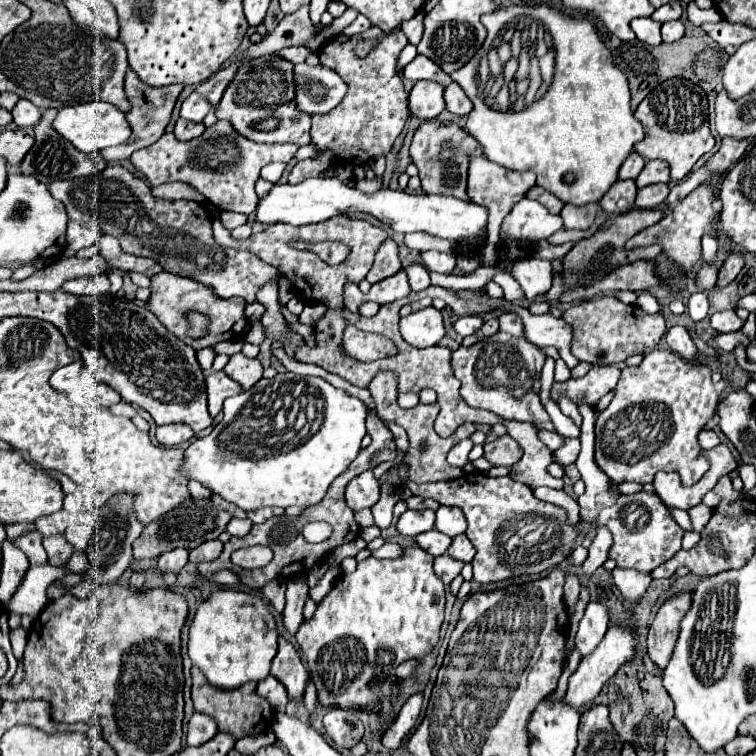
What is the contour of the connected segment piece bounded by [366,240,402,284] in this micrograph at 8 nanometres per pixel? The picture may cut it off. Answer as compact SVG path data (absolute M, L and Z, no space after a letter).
M386 240L386 242L380 246L380 250L378 250L376 260L374 260L374 266L372 266L372 270L368 272L366 280L368 280L370 284L376 284L376 282L380 282L380 280L384 280L384 278L390 278L392 274L398 274L400 270L402 270L402 264L400 264L400 260L398 260L396 242L394 242L394 240Z

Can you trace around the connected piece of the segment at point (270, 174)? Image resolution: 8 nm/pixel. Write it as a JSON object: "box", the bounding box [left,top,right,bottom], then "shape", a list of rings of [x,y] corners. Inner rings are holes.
{"box":[262,162,286,184],"shape":[[[272,162],[272,164],[268,164],[268,166],[262,168],[262,178],[268,180],[268,182],[272,182],[272,184],[276,184],[280,180],[284,168],[286,168],[284,162]]]}

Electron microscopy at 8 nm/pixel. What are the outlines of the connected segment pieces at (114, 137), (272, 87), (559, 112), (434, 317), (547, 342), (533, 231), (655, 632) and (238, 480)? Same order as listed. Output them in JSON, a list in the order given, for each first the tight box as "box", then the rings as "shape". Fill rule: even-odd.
[{"box":[52,100,130,152],"shape":[[[102,100],[60,108],[58,116],[52,122],[52,128],[62,138],[72,142],[76,146],[76,150],[80,150],[80,152],[96,152],[96,150],[104,150],[108,146],[118,146],[118,144],[126,142],[130,136],[130,126],[126,122],[126,116],[116,106],[106,104]]]},{"box":[216,54,310,144],"shape":[[[274,54],[248,62],[242,70],[238,70],[238,76],[234,76],[234,82],[226,88],[222,102],[216,106],[216,118],[230,120],[238,134],[254,142],[310,144],[310,116],[302,114],[294,102],[292,64],[276,58]]]},{"box":[450,4,644,204],"shape":[[[546,4],[512,5],[498,8],[481,17],[487,38],[480,50],[460,70],[450,74],[466,92],[474,108],[468,114],[466,130],[472,134],[488,160],[512,172],[532,170],[538,176],[538,186],[550,190],[568,204],[598,202],[608,188],[618,180],[618,170],[632,152],[634,142],[644,138],[642,124],[630,110],[630,90],[626,76],[612,62],[608,46],[600,40],[596,28],[584,18],[572,18]],[[521,16],[531,16],[544,24],[554,38],[554,80],[548,92],[520,112],[492,110],[476,92],[476,72],[484,55],[506,24]]]},{"box":[400,306,444,348],"shape":[[[434,306],[412,312],[400,320],[400,334],[416,348],[436,346],[444,338],[442,314]]]},{"box":[458,290,578,368],"shape":[[[459,290],[458,296],[465,300],[478,302],[488,302],[489,304],[500,304],[499,310],[511,310],[522,318],[524,324],[524,336],[528,342],[536,344],[538,348],[554,346],[560,352],[560,358],[566,362],[568,368],[578,365],[578,358],[570,352],[570,342],[572,342],[572,330],[566,326],[562,318],[554,318],[550,312],[548,314],[532,314],[527,308],[520,308],[506,301],[504,298],[492,298],[482,291]]]},{"box":[500,198,562,240],"shape":[[[522,198],[518,206],[504,218],[500,238],[502,240],[546,240],[550,234],[562,228],[562,218],[552,216],[540,202]]]},{"box":[648,592,690,670],"shape":[[[688,592],[674,596],[662,604],[662,608],[658,610],[658,614],[650,626],[648,656],[660,670],[664,670],[666,662],[670,660],[674,642],[678,638],[678,622],[682,620],[682,614],[686,614],[688,608],[690,608]]]},{"box":[184,372,366,510],"shape":[[[282,372],[276,374],[276,378],[260,378],[250,390],[244,390],[236,396],[226,398],[224,402],[224,418],[218,426],[214,426],[212,434],[204,436],[204,438],[196,438],[188,448],[186,448],[186,462],[184,462],[184,470],[188,474],[188,478],[196,478],[202,486],[208,486],[210,490],[214,490],[216,494],[220,494],[226,502],[236,504],[242,510],[258,510],[262,506],[278,506],[278,508],[288,508],[288,506],[312,506],[318,504],[328,486],[332,484],[332,480],[342,474],[350,462],[358,456],[360,452],[360,442],[366,436],[366,406],[362,400],[358,400],[356,396],[350,396],[346,390],[334,388],[332,384],[328,384],[326,380],[318,378],[318,376],[298,376],[294,372]],[[298,414],[306,414],[304,420],[298,420]]]}]

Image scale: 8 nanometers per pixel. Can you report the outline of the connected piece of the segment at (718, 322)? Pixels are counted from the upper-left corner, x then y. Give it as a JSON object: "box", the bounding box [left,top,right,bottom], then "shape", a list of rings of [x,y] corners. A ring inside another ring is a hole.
{"box":[710,310,744,332],"shape":[[[724,310],[724,312],[716,312],[710,320],[712,328],[718,330],[718,332],[736,332],[736,330],[742,330],[744,326],[744,320],[736,316],[734,310]]]}

